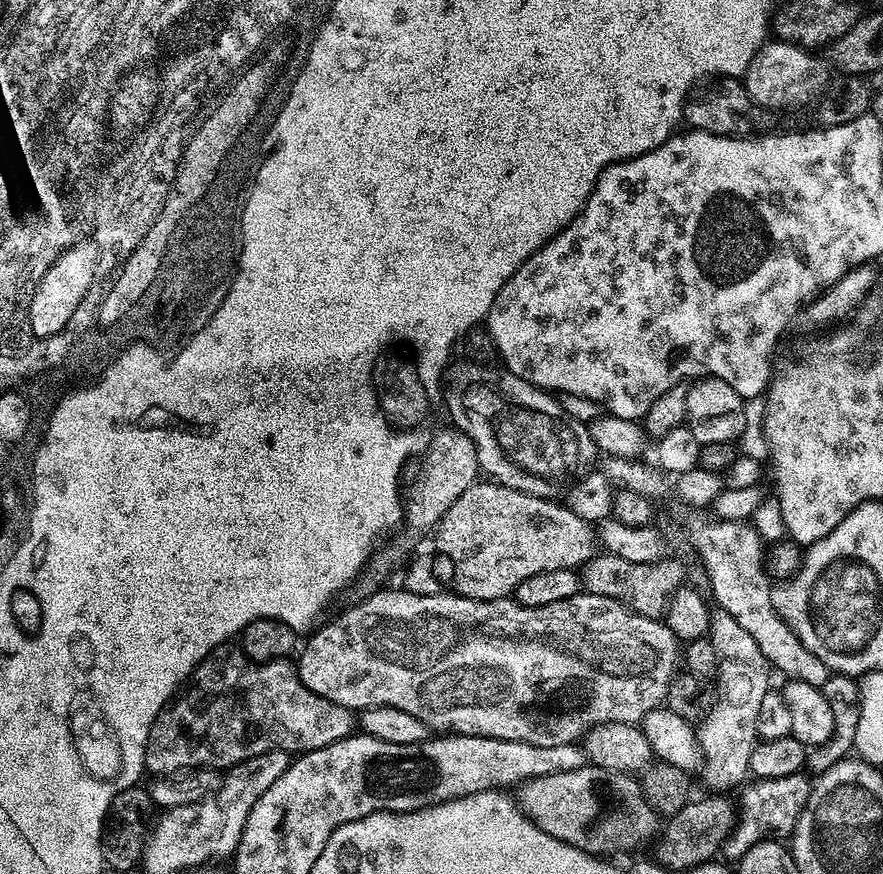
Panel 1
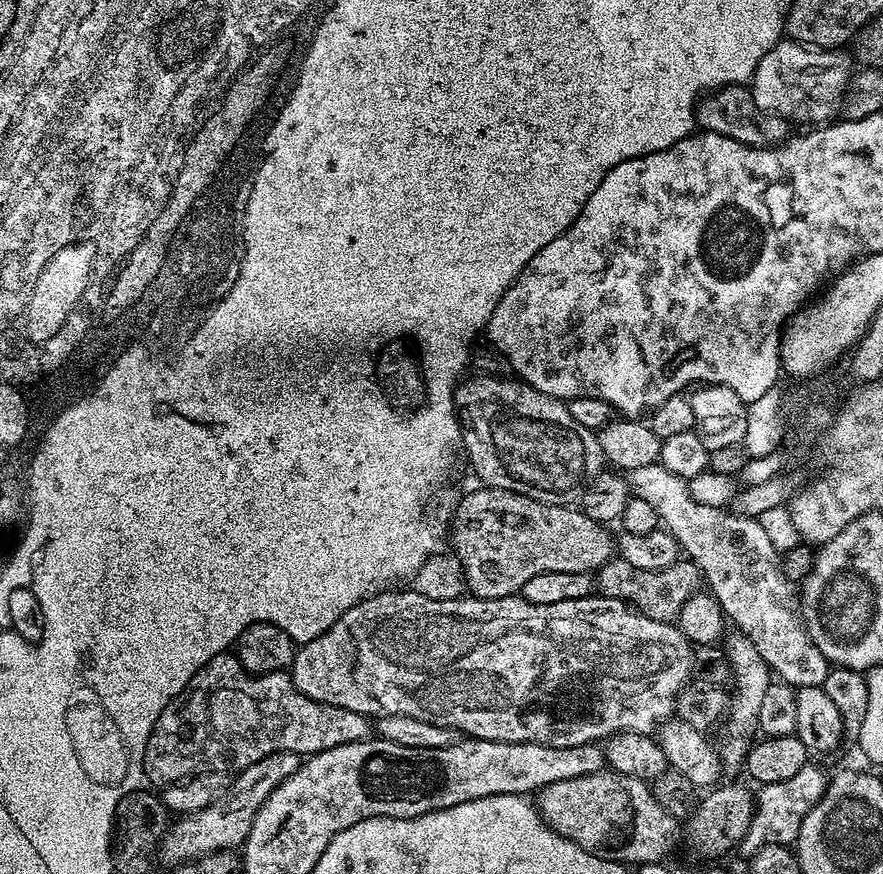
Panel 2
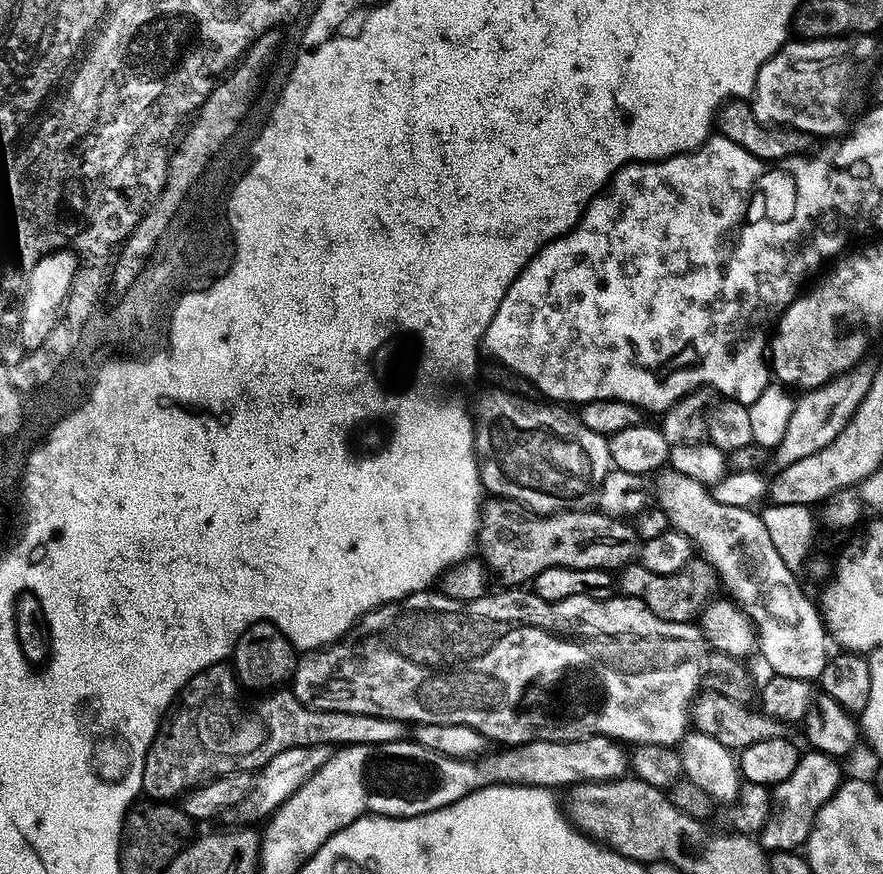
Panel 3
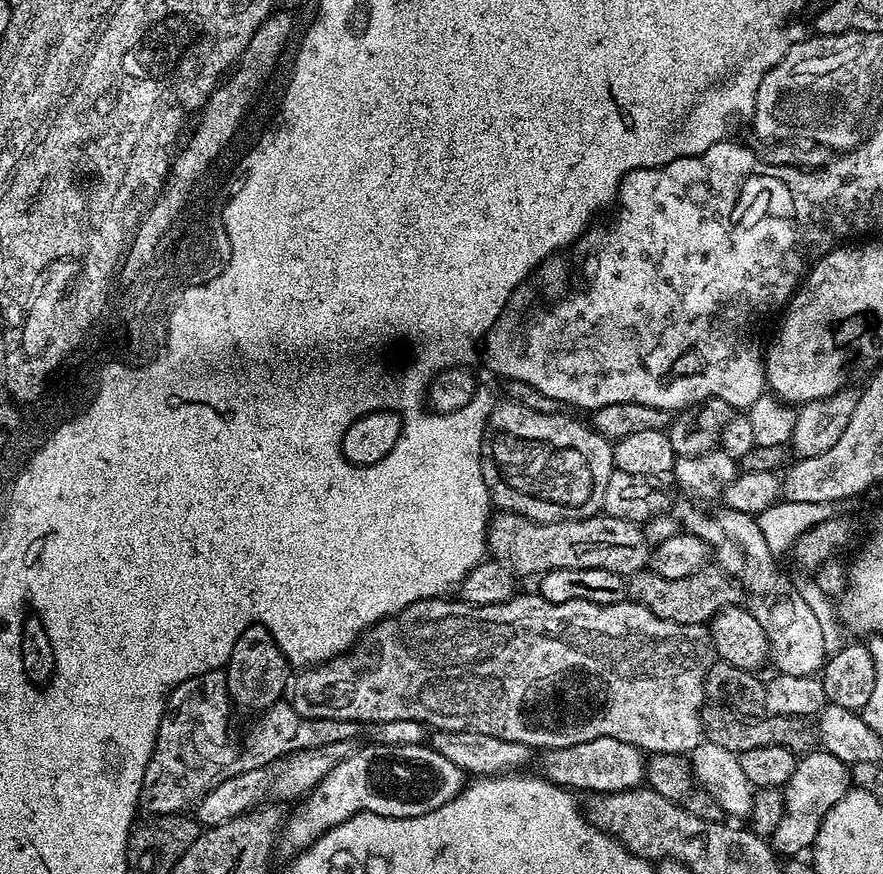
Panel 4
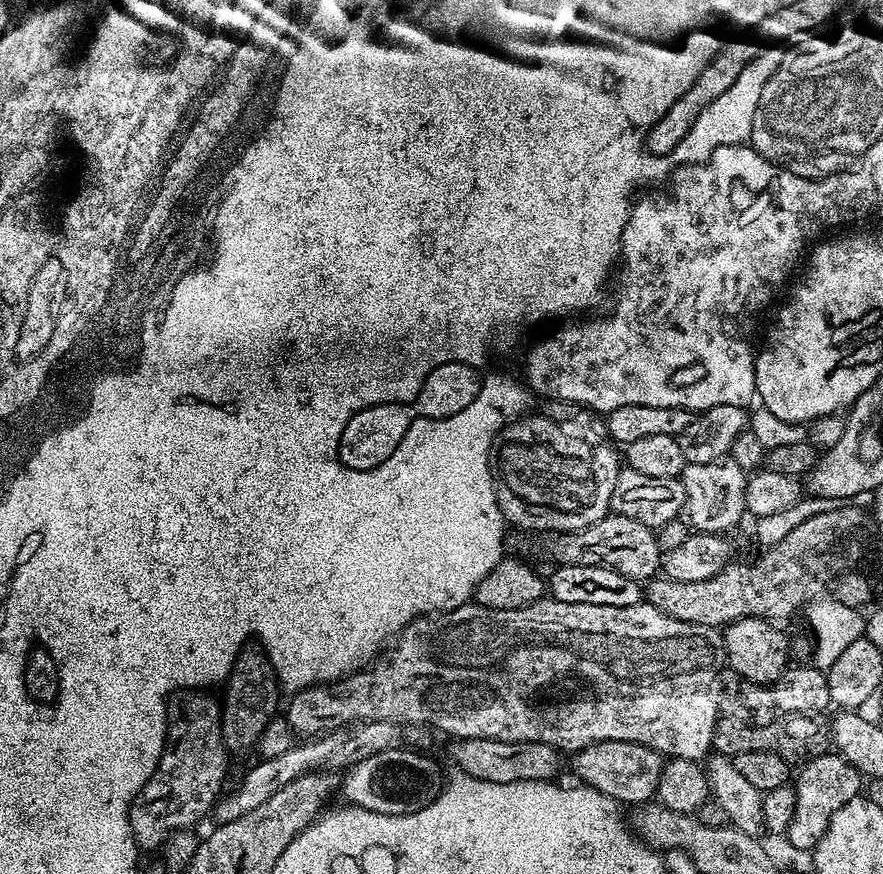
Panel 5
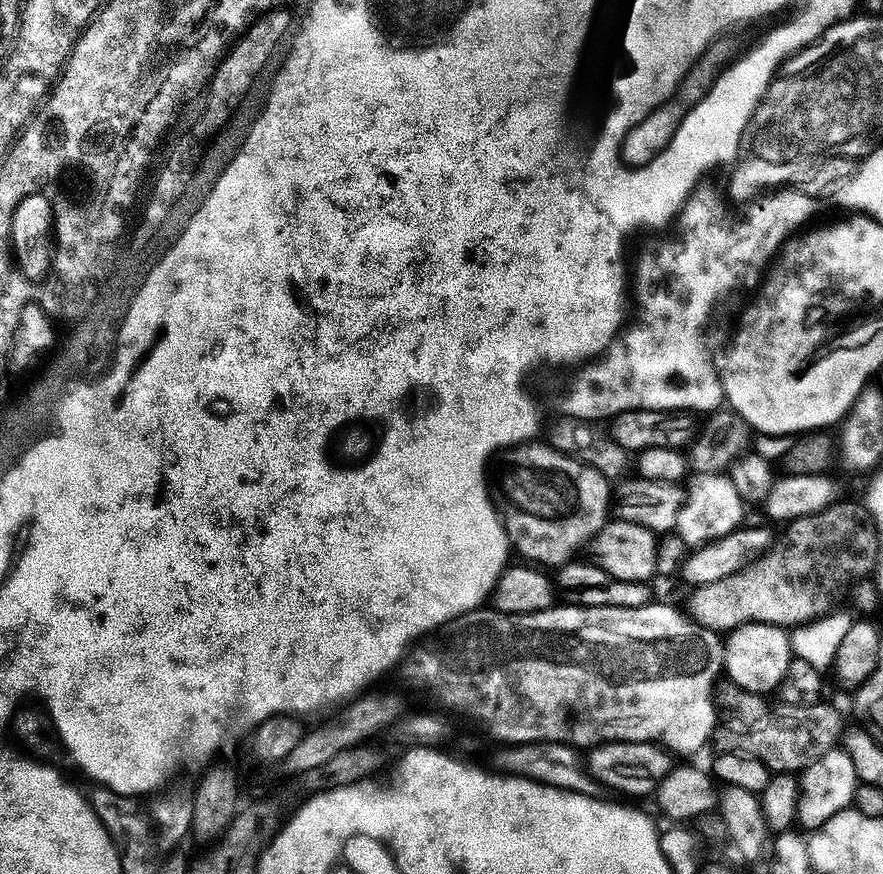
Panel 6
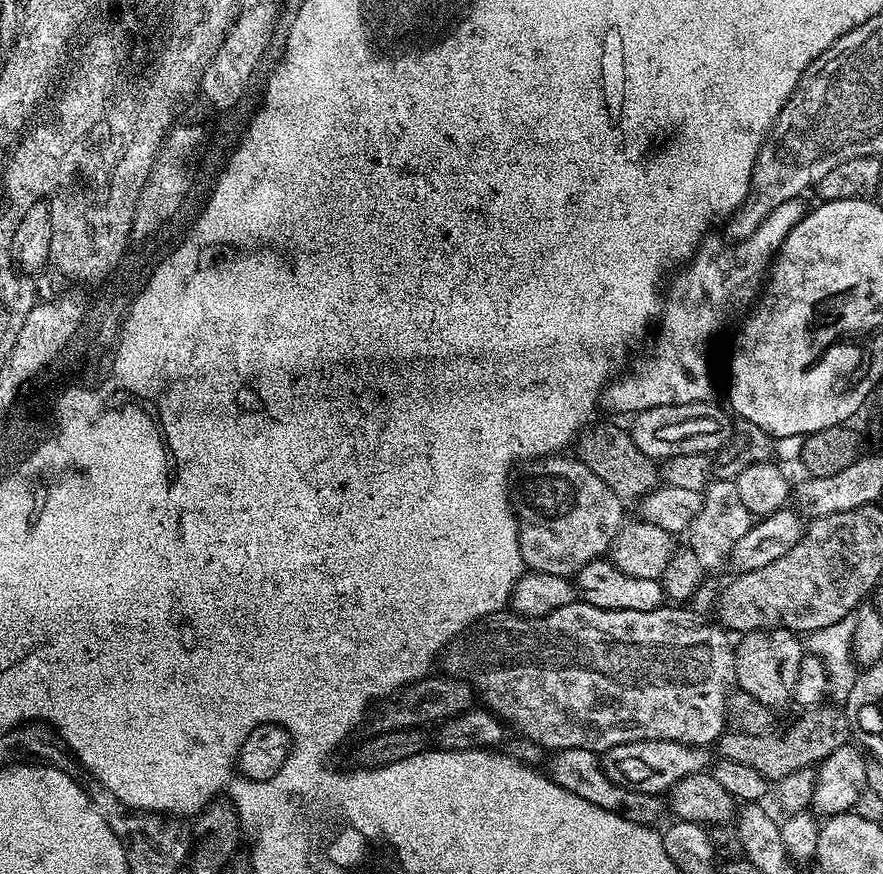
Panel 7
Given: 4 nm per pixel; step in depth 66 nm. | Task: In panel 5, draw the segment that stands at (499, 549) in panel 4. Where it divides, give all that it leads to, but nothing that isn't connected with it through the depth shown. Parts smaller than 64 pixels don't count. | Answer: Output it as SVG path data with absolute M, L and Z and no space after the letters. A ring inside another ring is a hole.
M605 514L596 518L590 526L580 528L577 532L558 532L544 544L548 556L556 560L557 565L598 566L613 568L631 580L647 582L657 575L662 564L662 553L658 550L656 532L634 522L634 518Z

